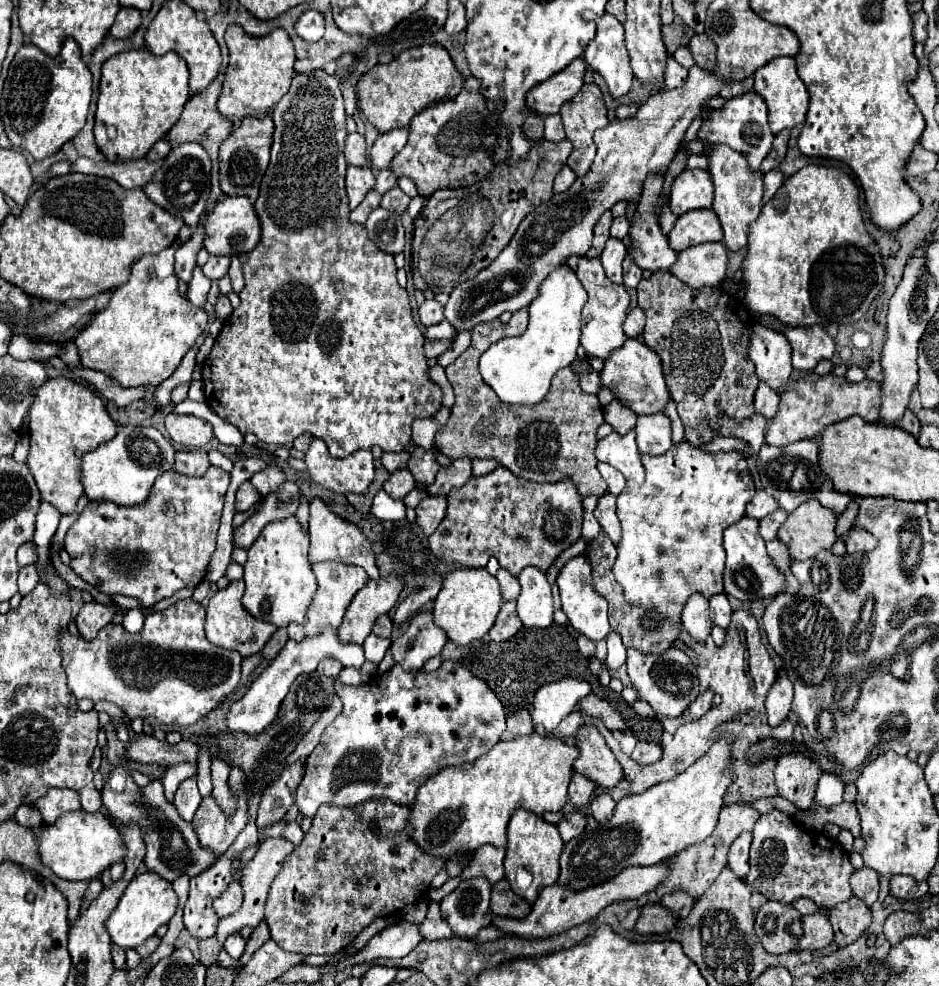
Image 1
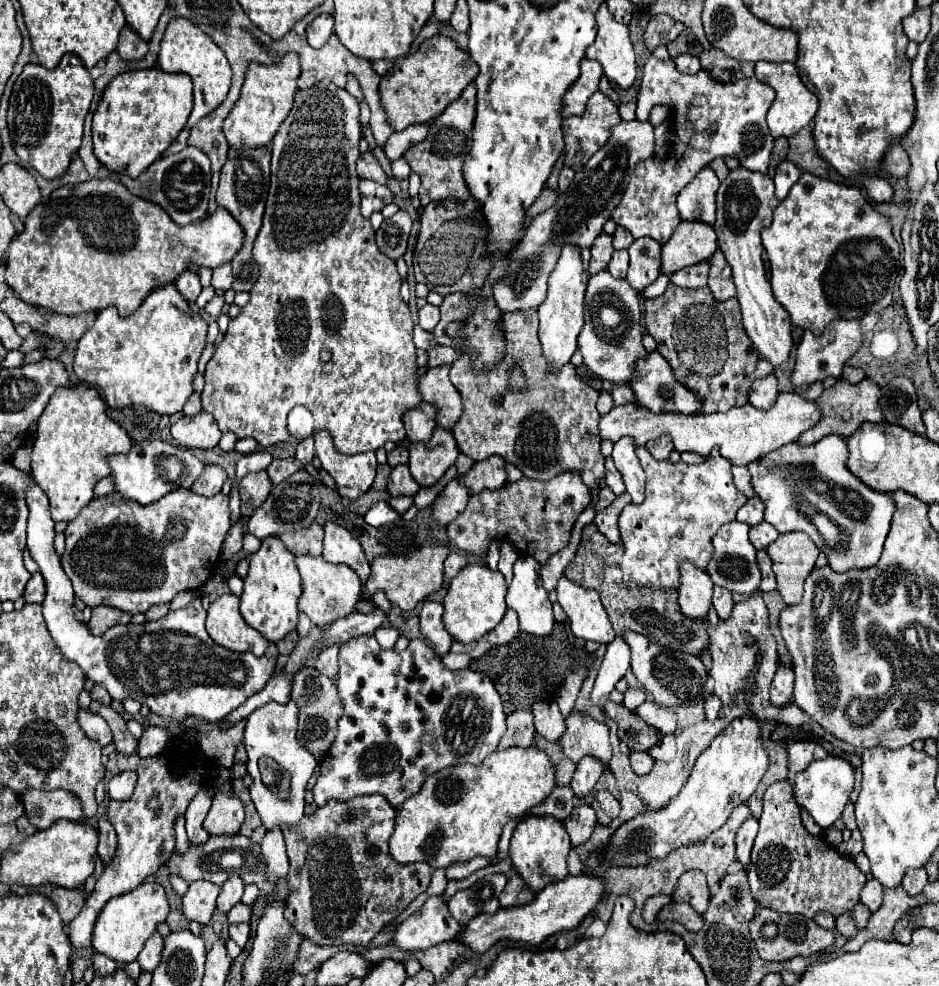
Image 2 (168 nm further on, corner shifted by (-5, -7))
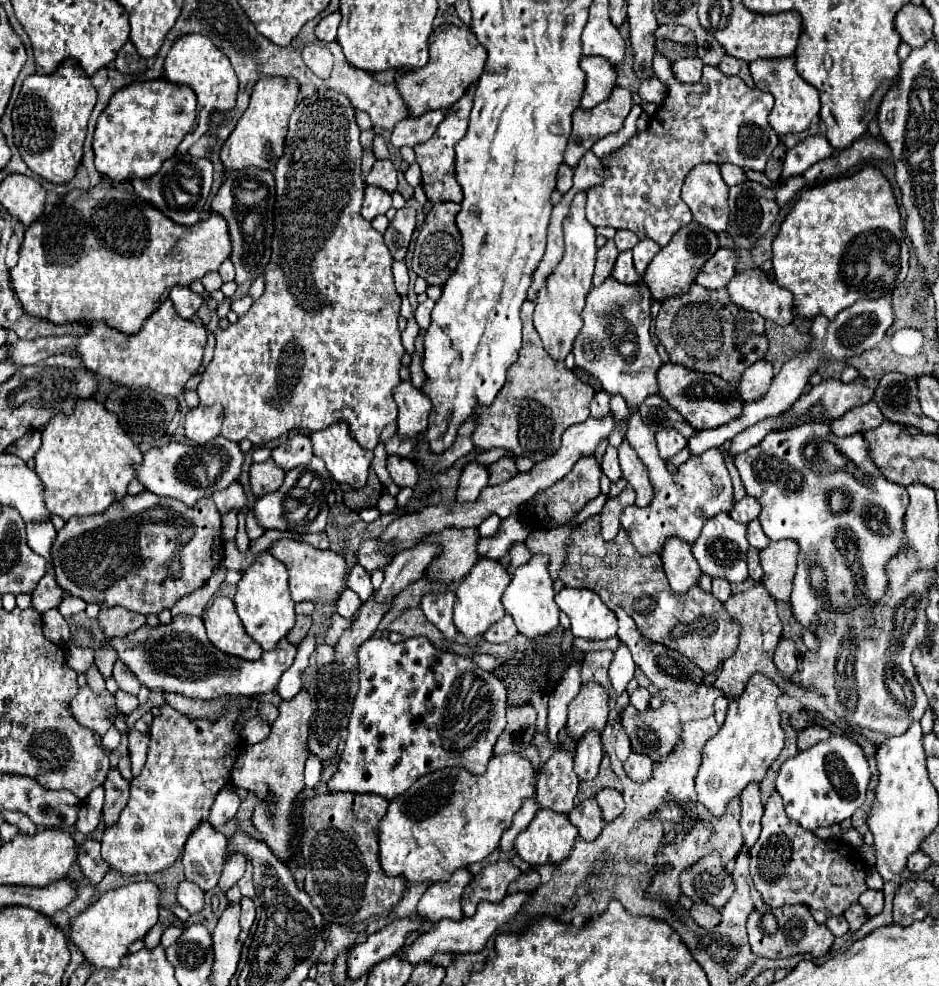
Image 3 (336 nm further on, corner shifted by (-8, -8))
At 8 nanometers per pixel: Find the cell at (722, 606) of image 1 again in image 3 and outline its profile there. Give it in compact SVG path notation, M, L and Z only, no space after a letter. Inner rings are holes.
M712 580L712 594L714 598L718 598L722 604L732 596L732 590L730 590L730 582L728 580Z

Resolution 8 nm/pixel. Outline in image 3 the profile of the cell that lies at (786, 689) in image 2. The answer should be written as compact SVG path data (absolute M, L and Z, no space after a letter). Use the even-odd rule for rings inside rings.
M782 640L778 644L774 652L774 664L784 676L784 680L792 680L792 676L798 672L798 652L792 640Z

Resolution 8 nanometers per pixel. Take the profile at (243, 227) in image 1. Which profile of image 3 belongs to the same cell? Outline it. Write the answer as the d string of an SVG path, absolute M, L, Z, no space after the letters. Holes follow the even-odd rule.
M102 178L96 188L78 194L72 190L56 204L48 202L44 206L44 214L26 228L20 260L10 270L12 288L30 316L40 316L54 324L92 324L104 320L126 334L138 332L142 322L154 312L172 286L190 286L206 272L218 270L230 256L232 242L226 226L228 222L216 212L194 226L180 226L168 220L158 208L140 200L130 182L120 182L116 186L110 178Z

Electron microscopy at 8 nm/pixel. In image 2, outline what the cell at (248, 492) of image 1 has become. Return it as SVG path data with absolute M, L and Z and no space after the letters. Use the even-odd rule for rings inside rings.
M267 471L249 473L245 479L239 481L239 495L241 495L241 513L243 517L253 515L253 511L267 499L271 491L271 481Z

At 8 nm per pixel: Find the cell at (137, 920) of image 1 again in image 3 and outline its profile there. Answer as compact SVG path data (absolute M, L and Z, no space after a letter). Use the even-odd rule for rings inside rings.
M134 882L102 894L80 916L72 918L70 938L82 950L84 958L94 968L120 968L120 960L128 956L130 944L142 940L158 922L160 888L154 882Z

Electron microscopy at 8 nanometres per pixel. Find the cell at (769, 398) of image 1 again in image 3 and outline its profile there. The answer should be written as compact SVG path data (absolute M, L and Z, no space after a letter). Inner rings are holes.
M760 360L756 364L752 364L740 382L740 396L744 402L754 402L758 400L758 396L764 396L764 392L768 390L768 384L772 382L772 364L768 360Z

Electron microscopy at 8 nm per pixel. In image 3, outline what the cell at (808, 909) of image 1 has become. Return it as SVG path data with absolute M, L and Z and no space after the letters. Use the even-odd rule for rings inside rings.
M834 916L826 920L826 928L834 934L834 936L844 936L848 932L848 922L842 916Z

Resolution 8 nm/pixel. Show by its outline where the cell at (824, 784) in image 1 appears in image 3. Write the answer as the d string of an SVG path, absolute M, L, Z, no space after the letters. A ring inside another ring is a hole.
M830 736L828 740L786 760L778 772L776 790L784 800L788 816L802 828L816 830L850 818L864 802L868 780L870 770L862 748L850 738Z

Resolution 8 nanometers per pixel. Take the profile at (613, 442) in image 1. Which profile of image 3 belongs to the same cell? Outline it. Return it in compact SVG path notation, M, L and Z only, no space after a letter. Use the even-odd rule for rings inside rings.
M624 440L620 444L618 454L620 454L622 476L626 478L628 486L632 486L636 492L636 506L646 506L652 500L652 486L650 486L650 480L648 480L642 460L636 456L636 452L628 444L628 440Z

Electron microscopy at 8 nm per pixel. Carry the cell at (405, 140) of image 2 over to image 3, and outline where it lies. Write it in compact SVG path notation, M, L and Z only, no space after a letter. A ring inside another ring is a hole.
M442 108L442 110L426 112L420 118L400 120L392 130L392 144L396 148L402 148L402 146L416 146L426 142L436 132L436 126L444 120L444 114L446 110Z

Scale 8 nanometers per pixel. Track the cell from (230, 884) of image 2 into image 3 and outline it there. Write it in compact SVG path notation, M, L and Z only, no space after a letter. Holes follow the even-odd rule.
M232 854L226 864L224 864L224 870L222 870L222 876L220 876L220 890L226 894L234 884L238 884L238 880L244 876L244 870L246 870L246 860L242 854Z

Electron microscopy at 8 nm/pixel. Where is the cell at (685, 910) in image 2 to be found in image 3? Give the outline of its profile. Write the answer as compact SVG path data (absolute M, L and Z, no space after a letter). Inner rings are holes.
M694 904L690 908L690 916L702 928L714 928L720 922L720 912L710 904Z

